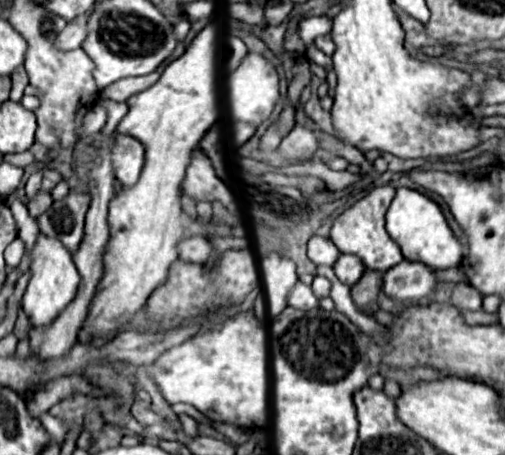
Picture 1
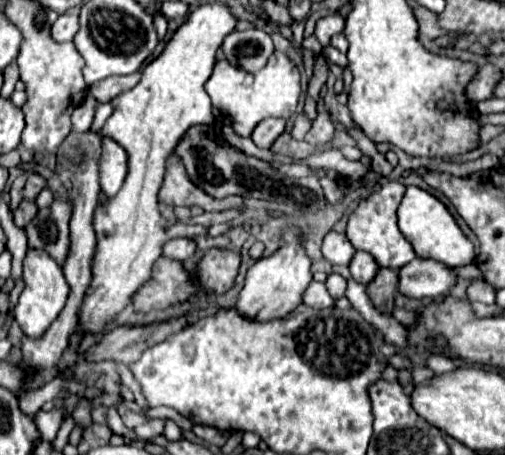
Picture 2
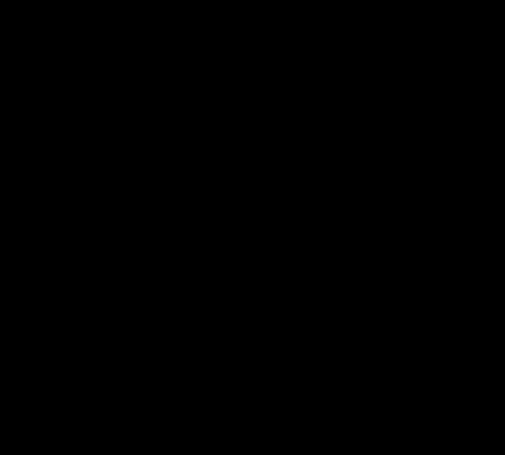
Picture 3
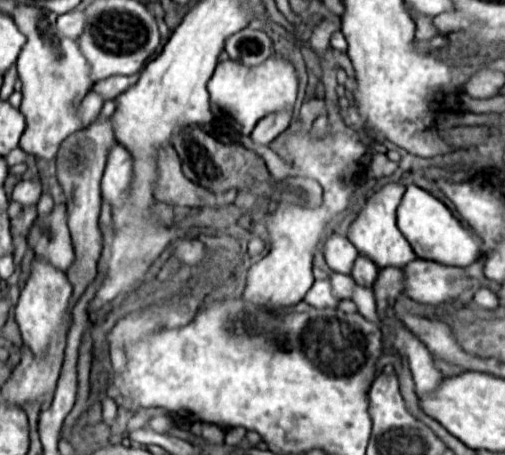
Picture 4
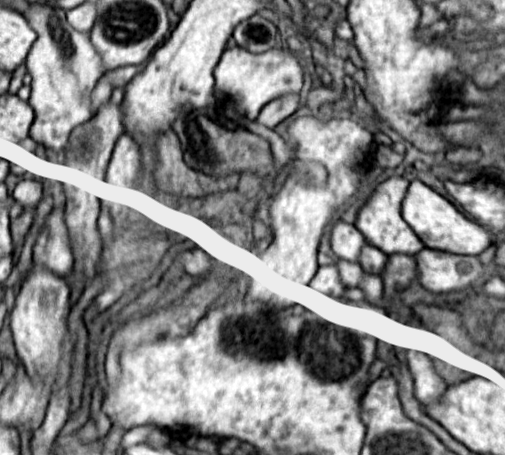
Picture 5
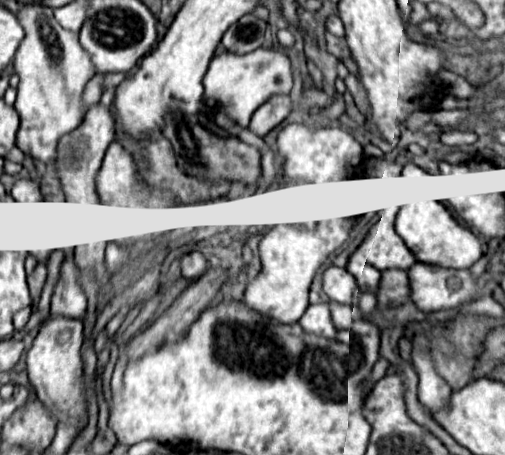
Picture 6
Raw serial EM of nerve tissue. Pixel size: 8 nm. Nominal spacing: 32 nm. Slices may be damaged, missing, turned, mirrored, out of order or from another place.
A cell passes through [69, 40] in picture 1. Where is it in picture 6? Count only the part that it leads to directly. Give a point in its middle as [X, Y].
[72, 16]

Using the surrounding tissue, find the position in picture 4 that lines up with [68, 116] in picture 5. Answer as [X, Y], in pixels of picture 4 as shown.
[59, 125]

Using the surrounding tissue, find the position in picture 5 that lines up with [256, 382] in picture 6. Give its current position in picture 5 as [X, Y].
[258, 366]

